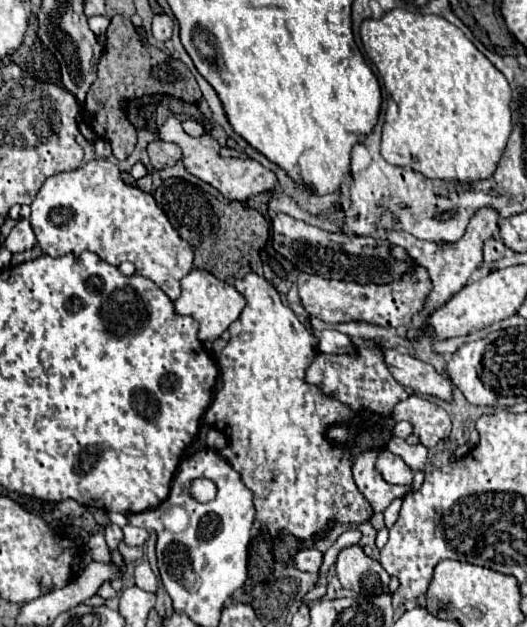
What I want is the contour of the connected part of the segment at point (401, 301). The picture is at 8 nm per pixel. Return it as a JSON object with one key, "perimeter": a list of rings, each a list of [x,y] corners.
{"perimeter":[[[418,266],[414,276],[404,276],[402,280],[386,286],[376,286],[376,284],[366,284],[360,286],[356,282],[340,282],[340,280],[324,280],[320,276],[310,276],[310,274],[300,274],[298,278],[298,292],[302,306],[306,308],[308,314],[336,324],[336,322],[350,322],[350,320],[366,320],[374,322],[384,328],[398,328],[398,326],[408,326],[410,318],[422,310],[422,304],[432,290],[432,282],[428,278],[428,272]]]}

